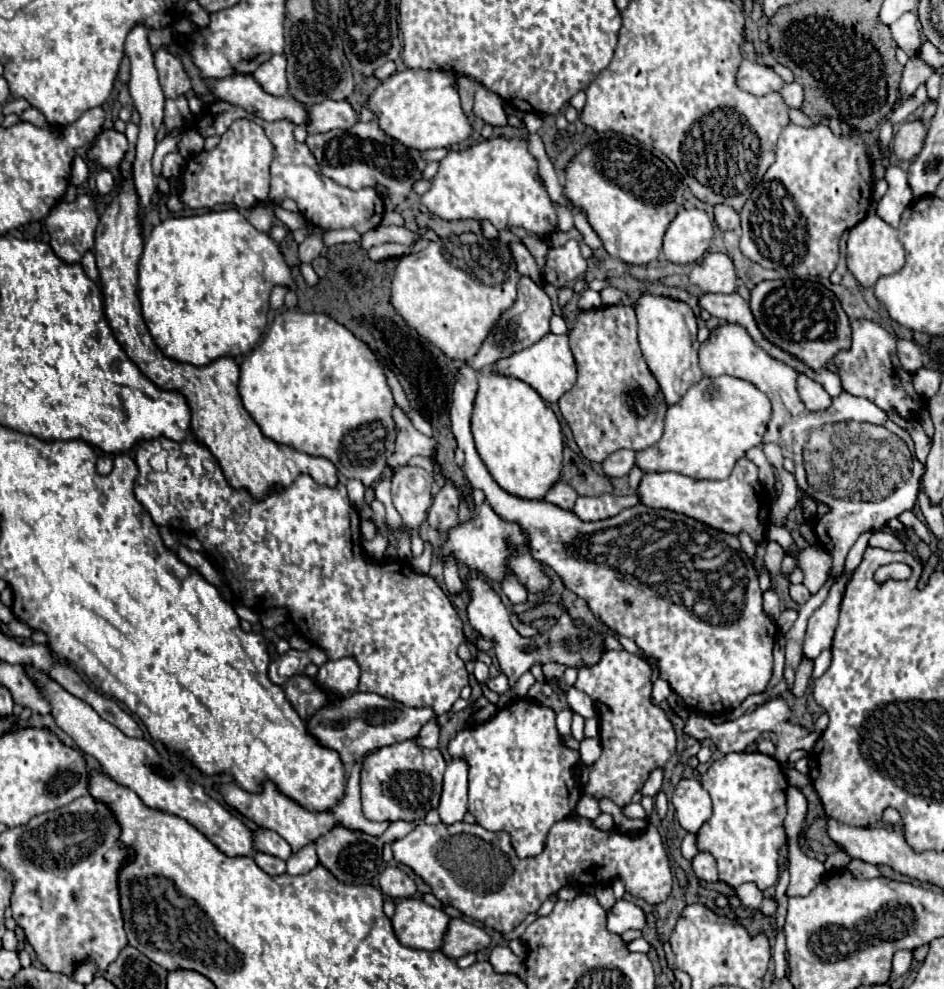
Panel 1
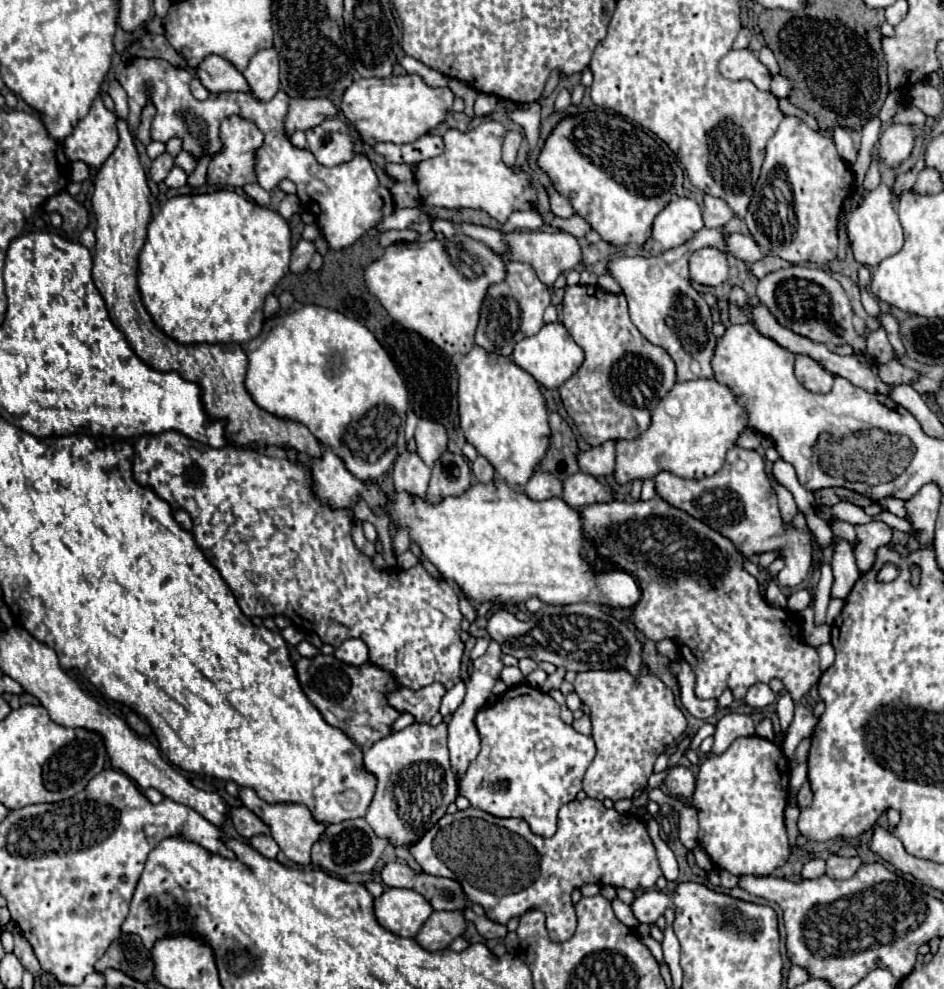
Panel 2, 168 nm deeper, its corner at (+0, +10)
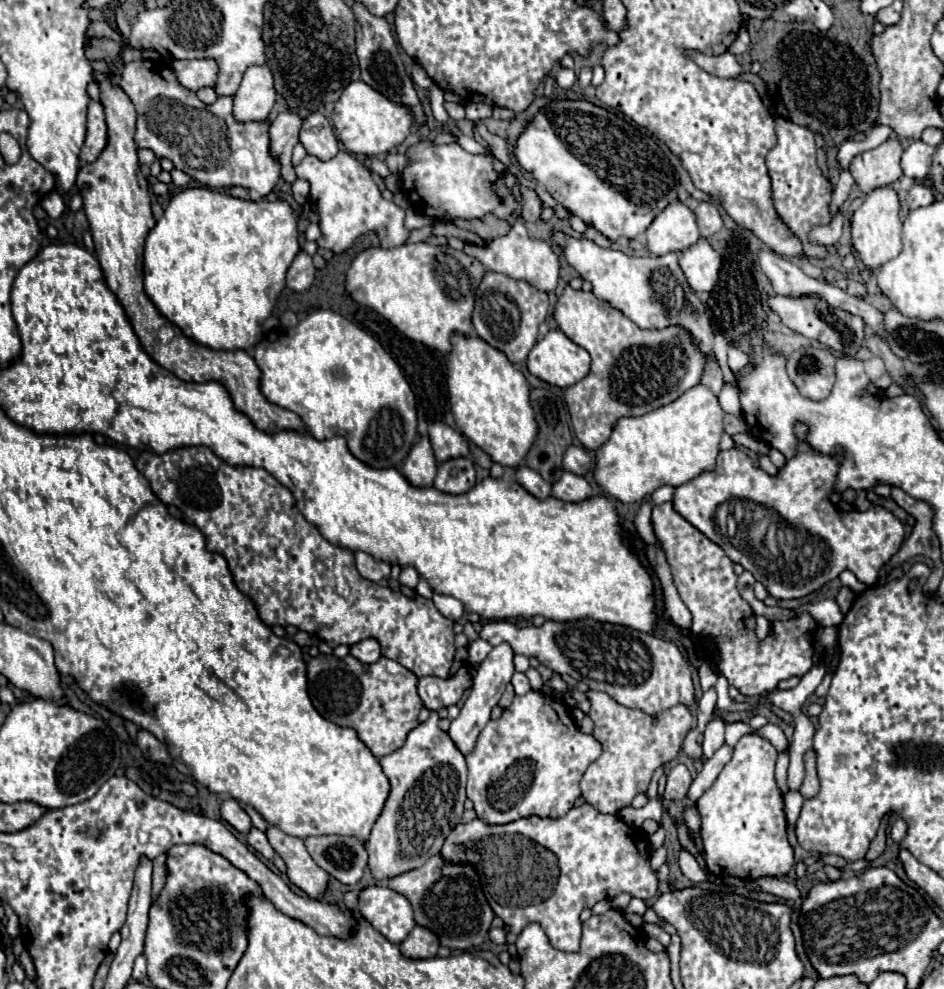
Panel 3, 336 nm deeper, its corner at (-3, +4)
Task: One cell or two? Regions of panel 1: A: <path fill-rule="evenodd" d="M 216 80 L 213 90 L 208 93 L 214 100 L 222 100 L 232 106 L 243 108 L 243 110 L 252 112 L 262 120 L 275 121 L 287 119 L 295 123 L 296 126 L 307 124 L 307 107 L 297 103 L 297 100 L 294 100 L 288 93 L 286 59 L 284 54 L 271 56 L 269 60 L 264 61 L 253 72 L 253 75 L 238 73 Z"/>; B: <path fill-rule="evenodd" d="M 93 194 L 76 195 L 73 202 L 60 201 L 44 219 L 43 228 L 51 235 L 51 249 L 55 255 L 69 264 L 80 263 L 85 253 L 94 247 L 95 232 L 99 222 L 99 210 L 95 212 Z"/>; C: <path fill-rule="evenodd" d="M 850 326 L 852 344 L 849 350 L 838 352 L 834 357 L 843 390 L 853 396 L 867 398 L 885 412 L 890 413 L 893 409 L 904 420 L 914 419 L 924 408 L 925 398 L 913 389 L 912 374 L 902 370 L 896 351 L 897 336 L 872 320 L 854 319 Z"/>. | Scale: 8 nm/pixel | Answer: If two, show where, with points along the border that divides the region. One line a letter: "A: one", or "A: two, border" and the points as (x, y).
A: two, border (253, 75), (252, 77), (271, 95), (286, 96), (289, 94)
B: one
C: one

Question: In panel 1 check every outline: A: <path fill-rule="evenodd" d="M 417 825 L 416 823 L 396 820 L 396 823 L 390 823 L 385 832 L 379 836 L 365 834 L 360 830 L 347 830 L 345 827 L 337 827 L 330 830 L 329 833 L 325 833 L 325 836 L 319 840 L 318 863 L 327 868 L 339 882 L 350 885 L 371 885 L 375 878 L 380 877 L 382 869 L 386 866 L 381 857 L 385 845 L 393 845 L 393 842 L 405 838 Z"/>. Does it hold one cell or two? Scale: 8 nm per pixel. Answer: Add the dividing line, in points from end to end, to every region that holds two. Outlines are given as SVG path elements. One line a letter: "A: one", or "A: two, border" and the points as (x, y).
A: one

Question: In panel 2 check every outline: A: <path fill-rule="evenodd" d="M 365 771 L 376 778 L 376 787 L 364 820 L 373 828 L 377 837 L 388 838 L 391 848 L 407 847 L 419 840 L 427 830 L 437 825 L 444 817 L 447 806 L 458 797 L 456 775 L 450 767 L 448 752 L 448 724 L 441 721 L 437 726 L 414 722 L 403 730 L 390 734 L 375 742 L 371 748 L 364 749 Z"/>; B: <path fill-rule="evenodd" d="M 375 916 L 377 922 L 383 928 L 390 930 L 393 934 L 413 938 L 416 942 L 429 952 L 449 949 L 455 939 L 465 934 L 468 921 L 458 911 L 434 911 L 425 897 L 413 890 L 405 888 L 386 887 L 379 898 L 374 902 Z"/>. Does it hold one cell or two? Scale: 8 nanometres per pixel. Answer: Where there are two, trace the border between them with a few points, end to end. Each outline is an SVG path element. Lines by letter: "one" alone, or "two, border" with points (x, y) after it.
A: one
B: two, border (434, 911), (422, 924), (414, 939)

